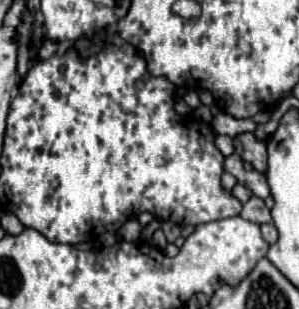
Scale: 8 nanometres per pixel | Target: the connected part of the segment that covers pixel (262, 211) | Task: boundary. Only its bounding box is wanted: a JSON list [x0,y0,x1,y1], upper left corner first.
[239,196,271,224]

